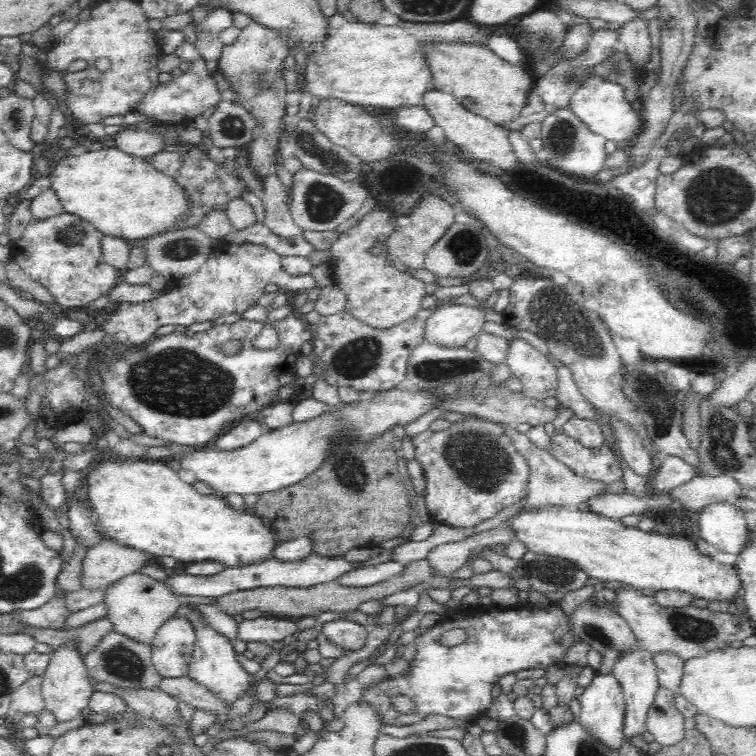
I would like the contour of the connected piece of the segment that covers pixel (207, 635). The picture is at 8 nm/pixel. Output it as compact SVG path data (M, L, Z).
M191 610L187 614L187 619L193 623L196 631L196 642L193 650L193 657L186 670L186 675L190 679L204 686L210 694L222 702L227 708L231 707L237 700L242 699L248 692L251 686L258 685L256 678L248 673L236 660L236 651L232 647L232 643L226 637L208 627L198 619L196 610Z

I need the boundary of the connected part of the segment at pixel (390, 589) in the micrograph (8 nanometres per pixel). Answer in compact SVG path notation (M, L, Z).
M422 559L407 564L403 575L390 580L384 580L384 582L378 582L378 584L366 588L344 586L338 580L300 588L283 586L258 587L250 590L239 590L224 594L224 596L218 596L218 598L212 598L212 602L208 603L208 605L214 605L214 607L220 608L224 613L238 619L240 619L240 615L246 610L259 610L264 616L277 618L288 616L302 618L305 616L320 615L322 612L338 612L338 610L348 613L358 610L360 604L366 602L366 600L382 600L386 596L394 594L394 592L402 590L402 588L406 588L406 586L412 586L412 584L423 585L426 578L432 576L430 563L426 559Z

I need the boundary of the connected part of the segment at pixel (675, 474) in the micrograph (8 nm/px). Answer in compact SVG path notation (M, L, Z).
M680 456L663 457L657 465L649 491L653 494L667 494L690 482L696 475L695 468Z

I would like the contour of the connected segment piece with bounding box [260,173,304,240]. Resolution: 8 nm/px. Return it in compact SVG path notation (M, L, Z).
M276 173L263 178L263 190L260 198L264 206L264 223L276 234L278 239L288 240L294 236L303 236L304 231L294 223L289 208L286 206L286 191Z

